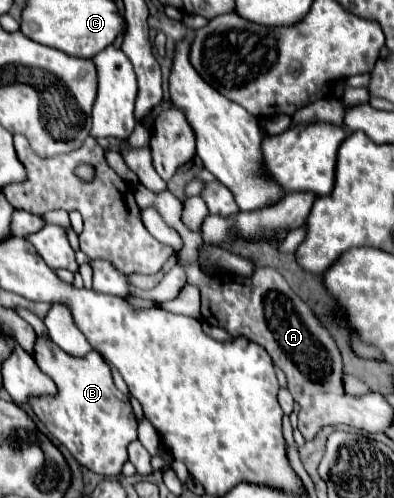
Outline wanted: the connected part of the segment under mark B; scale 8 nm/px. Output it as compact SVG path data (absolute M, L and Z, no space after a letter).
M48 335L34 343L34 359L38 367L52 377L58 393L54 397L30 397L28 405L50 433L66 445L80 465L94 473L116 477L128 459L126 447L136 439L138 427L130 401L116 389L108 363L100 353L90 351L86 357L72 357L62 351Z

